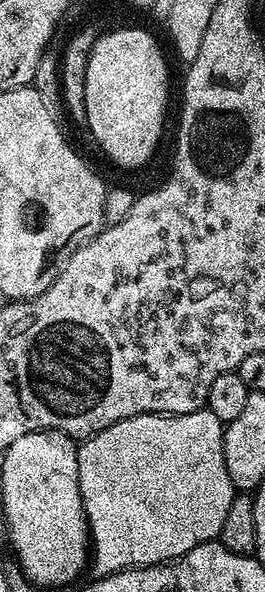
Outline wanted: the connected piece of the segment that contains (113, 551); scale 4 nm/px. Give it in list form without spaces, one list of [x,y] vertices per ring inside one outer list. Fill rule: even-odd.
[[[204,406],[204,408],[202,408],[202,409],[201,409],[201,410],[197,410],[197,411],[196,411],[196,412],[194,412],[194,413],[193,413],[193,414],[181,414],[181,415],[180,415],[180,416],[154,416],[154,415],[153,415],[153,414],[149,414],[149,413],[148,413],[148,412],[147,412],[147,413],[145,413],[145,415],[144,415],[144,416],[134,416],[134,417],[133,417],[133,418],[125,418],[125,419],[124,419],[124,420],[122,420],[122,421],[121,421],[121,422],[117,422],[117,423],[116,423],[116,424],[114,424],[114,425],[113,425],[113,426],[109,426],[109,427],[108,427],[108,428],[106,428],[106,429],[105,429],[105,430],[101,430],[101,431],[100,431],[100,432],[99,432],[99,433],[98,433],[98,434],[96,434],[96,436],[89,436],[89,437],[87,437],[87,439],[86,439],[86,440],[84,440],[84,441],[82,441],[82,443],[80,443],[80,444],[79,444],[79,445],[78,445],[78,449],[79,449],[79,493],[80,493],[80,494],[81,494],[81,498],[82,498],[82,499],[83,499],[83,509],[84,509],[84,510],[85,510],[85,514],[86,514],[86,515],[87,515],[87,531],[88,531],[88,533],[89,533],[89,564],[90,564],[90,567],[91,567],[91,568],[92,568],[92,569],[93,569],[93,568],[94,568],[94,567],[95,567],[95,568],[96,568],[96,570],[97,570],[97,571],[96,571],[96,573],[98,573],[98,575],[99,575],[99,576],[112,576],[112,575],[113,575],[113,574],[114,574],[114,573],[115,573],[115,572],[120,572],[120,571],[121,571],[121,570],[125,570],[125,569],[126,569],[126,568],[144,568],[144,567],[145,567],[145,566],[149,566],[149,565],[150,565],[150,564],[166,564],[166,563],[167,563],[167,561],[168,561],[168,560],[176,560],[176,559],[177,559],[177,557],[178,557],[178,556],[183,556],[183,555],[185,555],[185,553],[187,553],[187,552],[188,552],[188,551],[189,551],[189,550],[193,550],[193,546],[201,546],[201,545],[202,545],[202,544],[210,544],[210,543],[212,543],[212,542],[215,542],[215,541],[218,541],[218,538],[219,538],[219,535],[220,535],[220,534],[221,534],[221,525],[223,525],[223,524],[224,524],[224,523],[225,523],[225,514],[229,514],[229,506],[230,506],[230,505],[231,505],[231,503],[232,503],[232,502],[233,502],[233,498],[234,498],[234,497],[235,497],[235,495],[236,495],[236,494],[237,494],[237,489],[236,489],[236,488],[235,488],[235,487],[234,487],[234,486],[233,486],[233,485],[231,485],[231,479],[230,479],[230,478],[229,478],[229,470],[225,470],[225,454],[224,454],[224,453],[223,453],[223,429],[224,429],[224,427],[225,427],[225,426],[224,426],[224,425],[223,425],[223,423],[221,423],[221,421],[220,421],[220,420],[219,420],[219,419],[218,419],[218,418],[217,418],[217,414],[213,414],[213,413],[212,413],[212,412],[211,412],[211,411],[210,411],[210,410],[209,410],[209,409],[207,409],[207,408],[206,408],[206,407],[205,407],[205,406]]]

